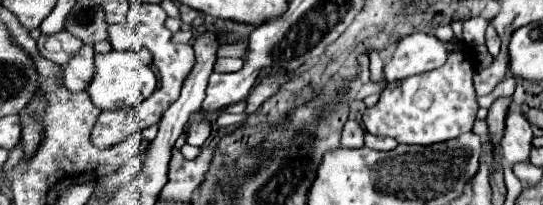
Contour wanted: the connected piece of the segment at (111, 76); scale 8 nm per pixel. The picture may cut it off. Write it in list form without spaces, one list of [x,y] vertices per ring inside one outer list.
[[[109,51],[107,55],[95,55],[95,67],[97,71],[87,91],[101,111],[117,111],[123,107],[139,105],[141,101],[151,97],[157,87],[153,69],[149,65],[143,65],[139,61],[139,55],[133,51]]]

